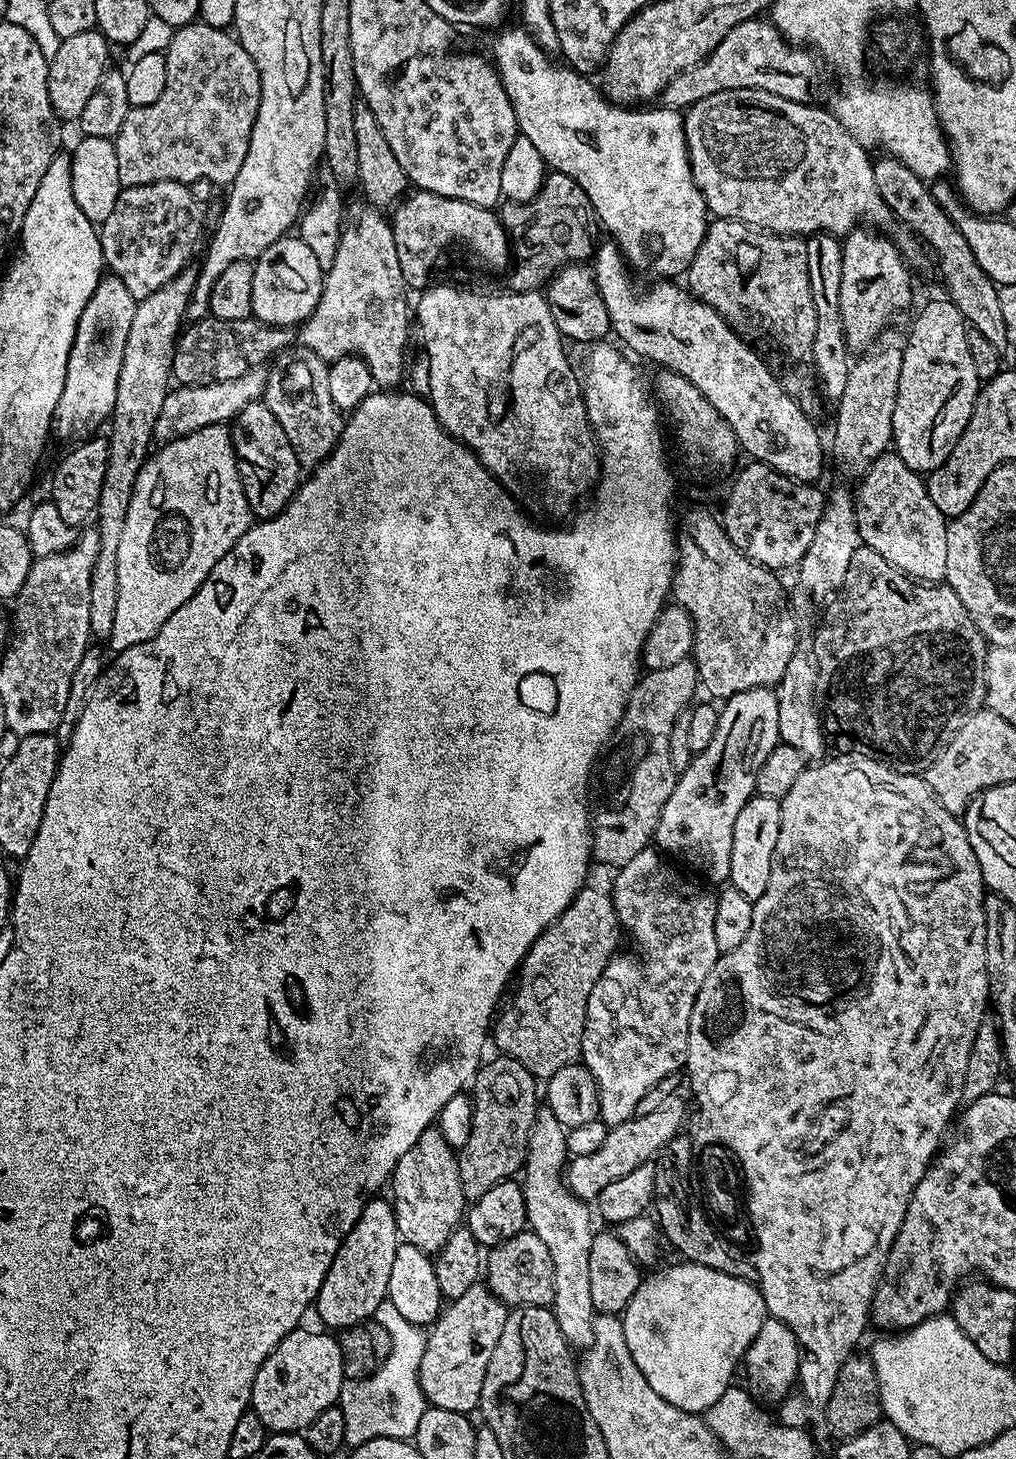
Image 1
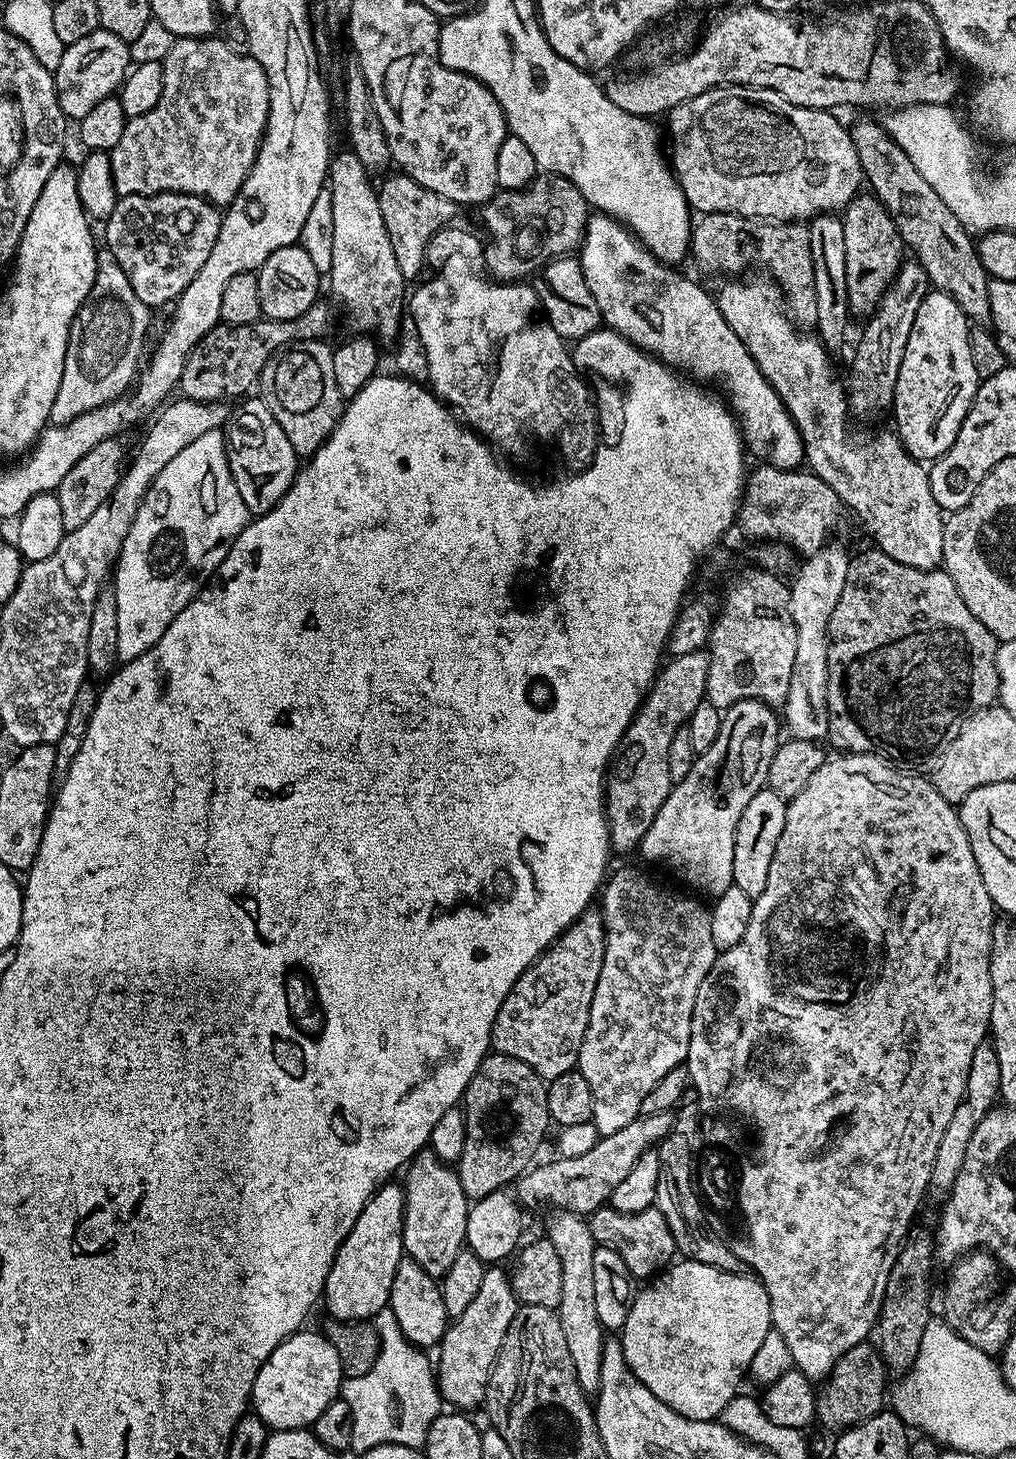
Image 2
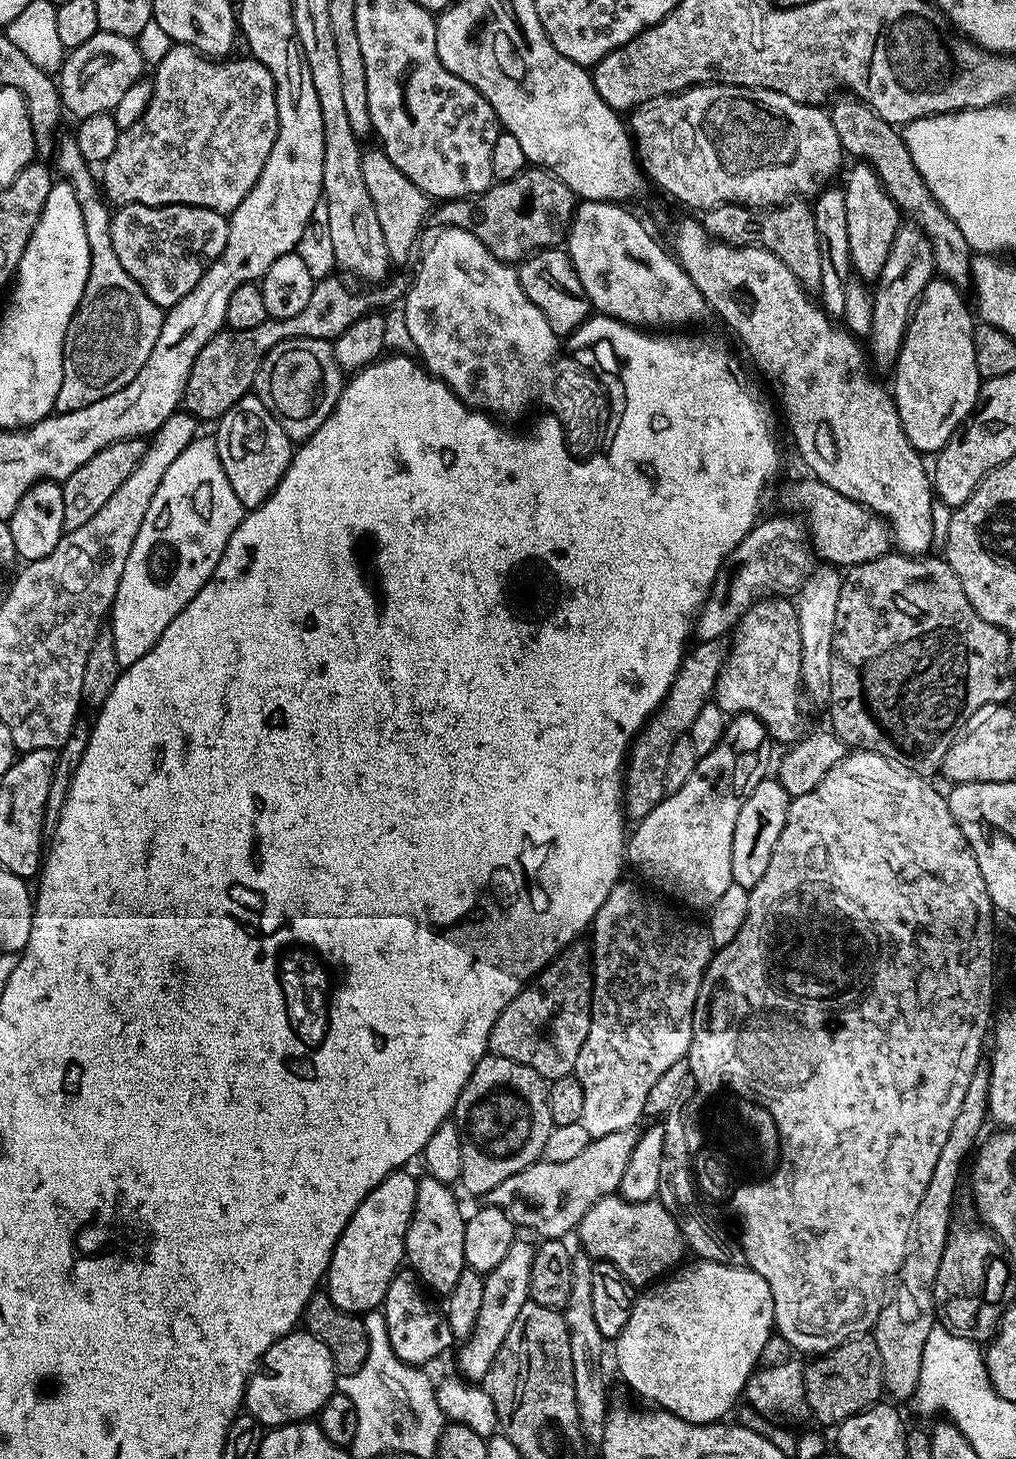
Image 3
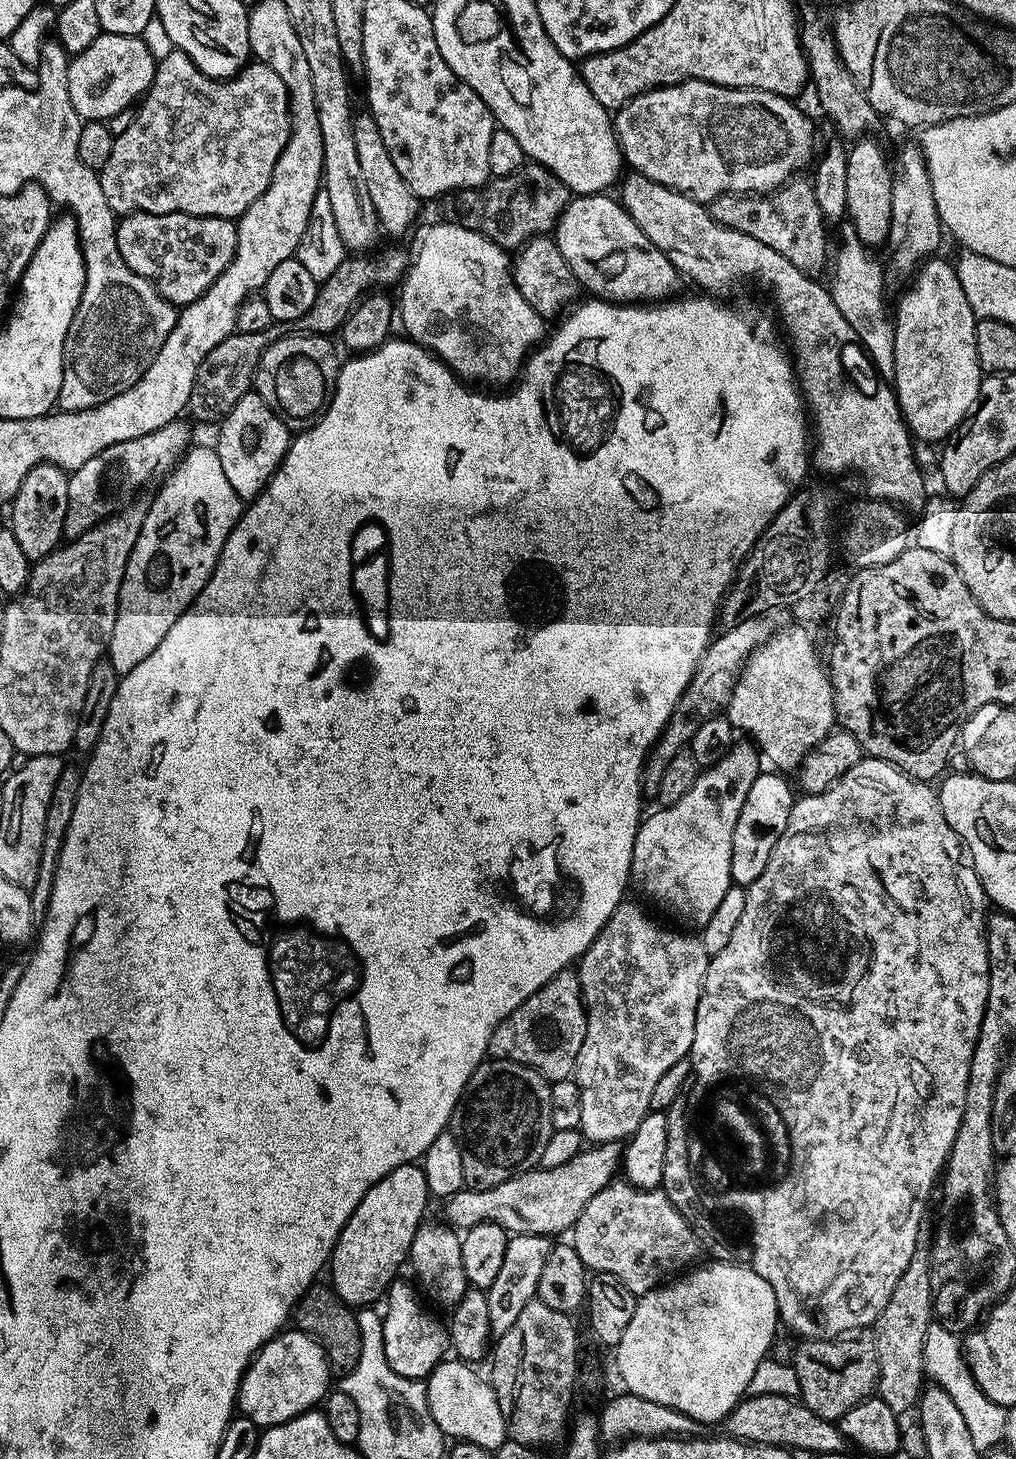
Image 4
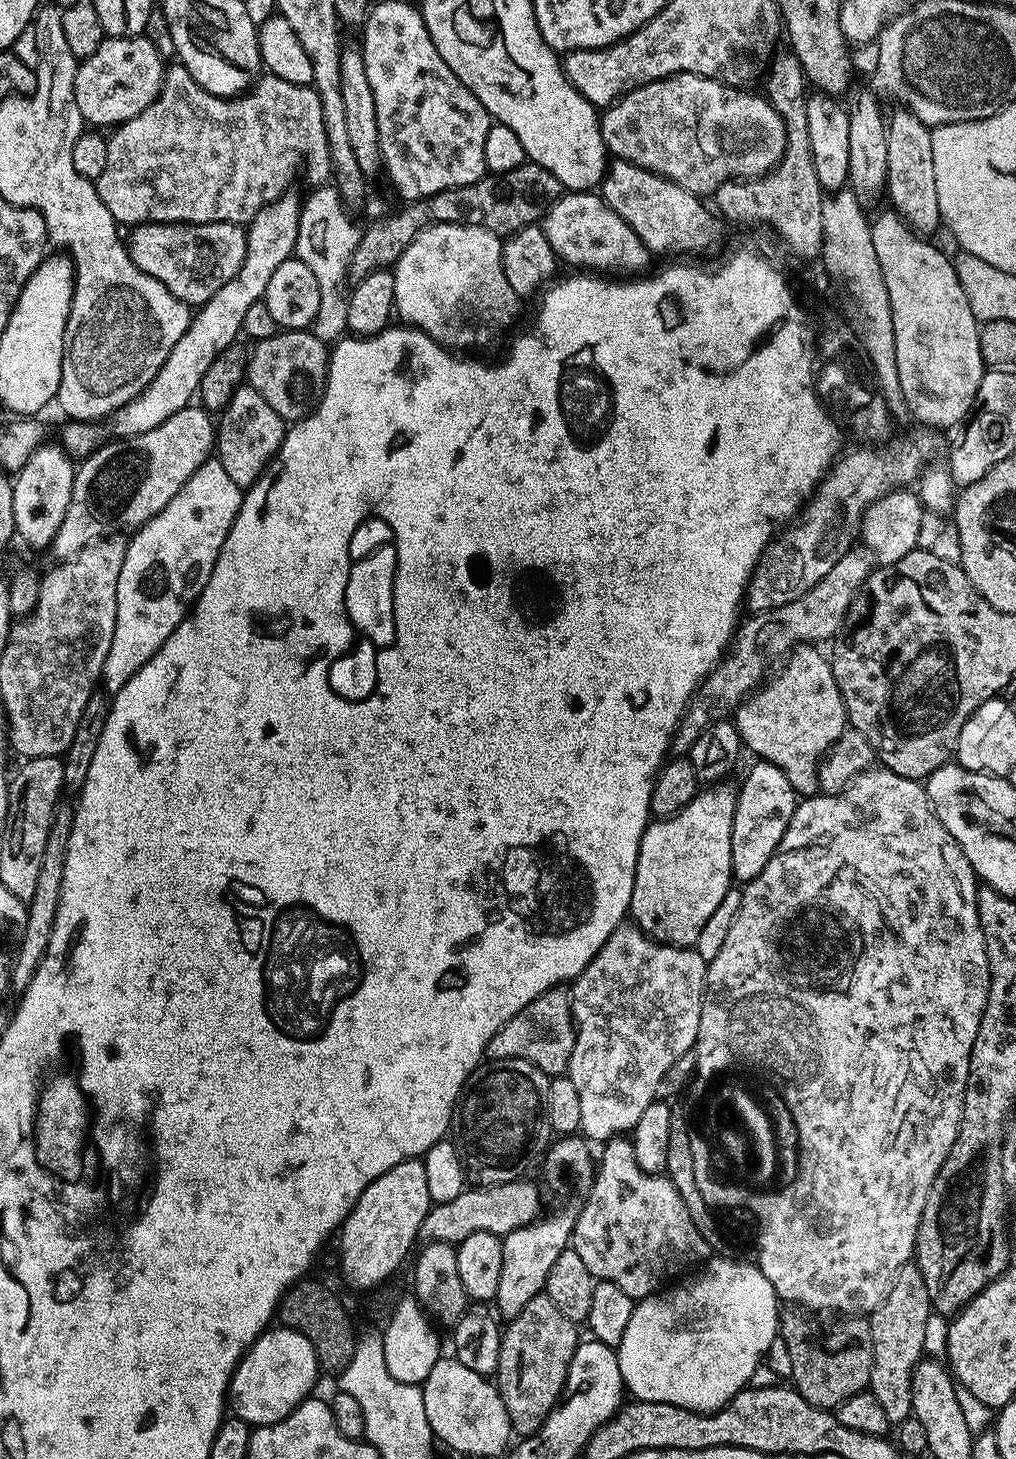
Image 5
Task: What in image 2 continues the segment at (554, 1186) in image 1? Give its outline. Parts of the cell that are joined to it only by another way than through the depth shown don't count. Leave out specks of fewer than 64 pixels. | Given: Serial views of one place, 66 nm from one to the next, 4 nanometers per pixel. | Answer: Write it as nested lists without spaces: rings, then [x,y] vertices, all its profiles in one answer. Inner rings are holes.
[[[557,1211],[556,1216],[548,1220],[548,1232],[546,1239],[552,1243],[554,1250],[558,1250],[558,1262],[562,1262],[562,1298],[554,1309],[556,1316],[562,1322],[562,1334],[566,1334],[566,1346],[570,1350],[570,1358],[574,1358],[574,1370],[578,1374],[578,1382],[582,1390],[589,1394],[595,1394],[600,1381],[600,1363],[604,1353],[606,1330],[598,1322],[598,1309],[594,1307],[594,1250],[597,1242],[592,1237],[592,1230],[587,1219],[581,1218],[575,1212]]]

